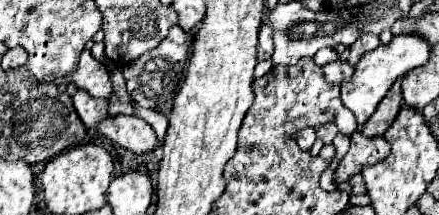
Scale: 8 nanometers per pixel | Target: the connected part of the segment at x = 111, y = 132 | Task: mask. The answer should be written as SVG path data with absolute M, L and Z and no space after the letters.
M137 116L107 118L97 126L97 130L111 142L115 142L135 154L153 152L159 146L159 138L155 134L155 130Z

